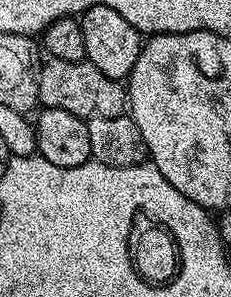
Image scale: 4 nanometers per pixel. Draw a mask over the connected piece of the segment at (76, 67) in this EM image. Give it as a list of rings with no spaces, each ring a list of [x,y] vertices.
[[[47,59],[39,66],[39,105],[69,111],[69,115],[84,119],[113,119],[124,116],[129,102],[123,81],[114,81],[109,79],[109,75],[101,75],[101,71],[87,61],[65,63],[65,59]]]

